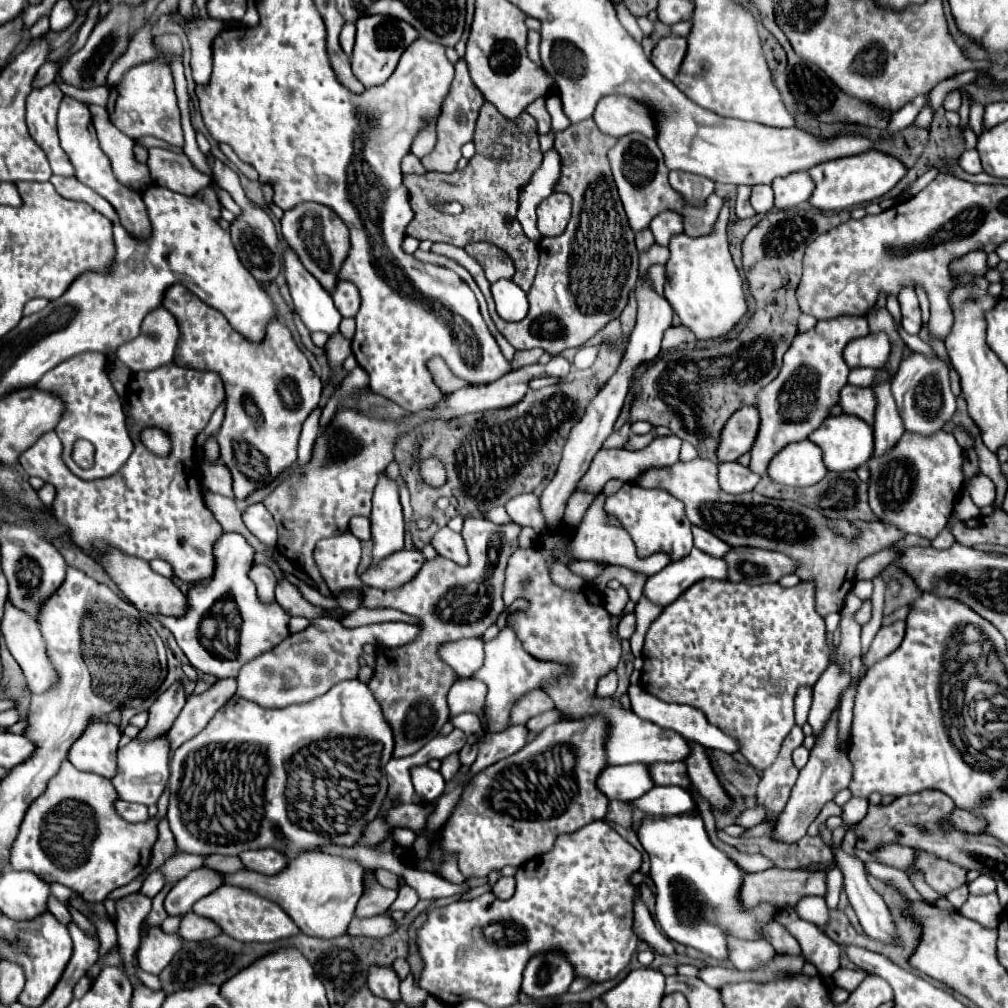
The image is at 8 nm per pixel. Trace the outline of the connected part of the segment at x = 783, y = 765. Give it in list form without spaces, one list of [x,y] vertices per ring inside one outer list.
[[[795,725],[791,729],[791,733],[785,737],[783,747],[779,751],[779,757],[775,759],[775,763],[771,767],[765,769],[763,779],[757,785],[757,805],[765,807],[765,821],[763,823],[773,823],[777,821],[781,809],[787,805],[791,787],[797,779],[797,769],[793,767],[791,761],[791,753],[795,747],[799,747],[803,743],[803,731],[799,725]]]

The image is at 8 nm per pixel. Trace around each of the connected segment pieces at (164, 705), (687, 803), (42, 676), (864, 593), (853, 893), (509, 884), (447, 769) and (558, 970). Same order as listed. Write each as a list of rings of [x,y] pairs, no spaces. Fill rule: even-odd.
[[[175,681],[167,691],[163,691],[157,701],[149,709],[149,723],[147,727],[139,733],[141,739],[151,739],[155,735],[163,735],[171,729],[173,721],[177,719],[179,711],[183,709],[187,701],[185,685],[181,681]]]
[[[655,787],[639,801],[631,803],[633,807],[645,811],[649,817],[669,817],[695,811],[695,801],[691,793],[683,787]]]
[[[7,599],[3,619],[1,619],[1,633],[5,637],[5,643],[7,643],[9,651],[11,651],[11,655],[21,665],[31,693],[45,693],[55,683],[57,673],[55,673],[47,653],[45,653],[45,641],[41,637],[37,621],[33,617],[29,617],[29,613],[25,613],[23,609],[17,609],[15,605],[11,605],[11,601]]]
[[[857,581],[853,587],[853,593],[861,599],[861,601],[869,601],[871,593],[873,593],[873,583],[871,581]]]
[[[825,823],[819,825],[819,835],[821,835],[821,839],[825,841],[825,845],[831,849],[831,853],[833,853],[833,857],[835,857],[835,863],[837,863],[837,867],[839,867],[841,873],[843,873],[845,893],[847,893],[849,903],[853,905],[853,909],[855,909],[855,913],[857,913],[857,919],[859,919],[863,931],[865,931],[869,937],[873,937],[873,939],[879,939],[879,941],[883,941],[883,943],[893,943],[893,941],[895,941],[895,937],[893,937],[893,927],[895,927],[895,925],[893,925],[893,921],[891,921],[891,915],[889,915],[889,909],[887,909],[885,901],[883,901],[881,895],[879,895],[877,891],[873,891],[871,885],[867,883],[867,873],[865,873],[863,861],[861,861],[859,857],[853,857],[853,855],[845,853],[841,847],[833,847],[833,835],[831,835],[831,831],[827,829]]]
[[[499,877],[499,881],[493,885],[491,891],[497,899],[509,899],[515,893],[515,879],[513,877]]]
[[[453,753],[449,757],[443,759],[443,767],[440,768],[440,772],[446,782],[453,780],[453,773],[459,773],[461,769],[461,763],[459,763],[459,755]]]
[[[559,953],[535,955],[525,971],[521,993],[531,999],[547,999],[563,995],[573,981],[573,967]]]

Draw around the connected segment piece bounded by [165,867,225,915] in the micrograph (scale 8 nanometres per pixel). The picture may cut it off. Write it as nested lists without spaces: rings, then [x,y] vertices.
[[[199,867],[187,873],[165,897],[165,909],[169,915],[185,915],[191,911],[193,903],[201,897],[213,893],[223,883],[223,873],[213,871],[209,867]]]

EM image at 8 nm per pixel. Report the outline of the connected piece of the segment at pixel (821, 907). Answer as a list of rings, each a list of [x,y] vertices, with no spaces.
[[[803,897],[797,905],[795,911],[799,913],[801,919],[815,923],[817,927],[825,927],[829,919],[829,909],[823,897]]]

